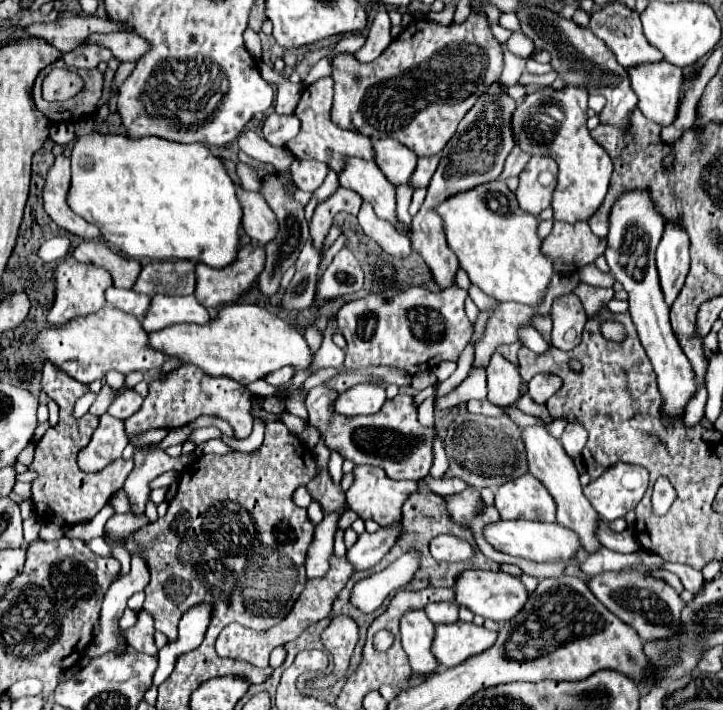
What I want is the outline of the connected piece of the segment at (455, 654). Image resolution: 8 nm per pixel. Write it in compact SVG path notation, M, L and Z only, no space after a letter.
M459 619L455 623L435 627L435 641L431 643L431 653L435 653L435 659L441 665L455 667L467 657L489 649L495 639L495 631Z

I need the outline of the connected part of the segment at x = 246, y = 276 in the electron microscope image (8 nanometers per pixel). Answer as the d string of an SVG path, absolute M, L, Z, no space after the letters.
M247 243L243 245L239 251L237 251L237 259L223 267L223 269L211 269L209 265L203 265L203 263L197 263L195 265L195 275L197 275L197 287L195 287L195 297L197 301L203 305L203 307L219 307L219 305L225 305L229 301L235 301L241 293L245 293L253 281L257 279L257 275L261 273L263 269L263 263L265 263L265 249L257 243Z

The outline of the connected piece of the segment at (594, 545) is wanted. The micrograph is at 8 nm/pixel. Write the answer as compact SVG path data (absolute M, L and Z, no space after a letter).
M535 425L535 427L521 427L521 437L527 449L527 465L529 465L529 473L533 477L537 477L543 487L551 493L551 497L557 503L557 523L575 531L579 535L579 541L583 545L583 551L587 555L599 551L603 545L599 543L597 531L601 525L601 517L599 513L593 509L593 505L587 501L587 497L583 495L581 483L579 483L579 473L573 465L573 461L567 457L565 449L561 447L559 439L551 437L551 433L547 433L547 429L543 425Z

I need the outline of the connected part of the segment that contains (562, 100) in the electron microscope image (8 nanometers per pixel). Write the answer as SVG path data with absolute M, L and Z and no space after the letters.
M551 87L529 93L511 117L511 131L521 151L529 155L553 157L559 175L553 193L555 219L575 223L589 219L603 203L613 173L613 161L607 151L591 137L587 129L587 93L581 87L565 87L555 91Z

